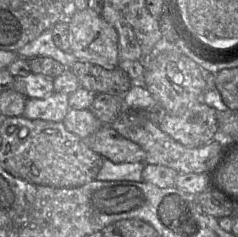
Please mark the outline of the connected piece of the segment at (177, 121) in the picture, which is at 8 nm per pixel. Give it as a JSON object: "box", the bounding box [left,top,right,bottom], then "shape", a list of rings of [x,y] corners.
{"box":[159,103,220,148],"shape":[[[196,103],[182,115],[167,114],[159,128],[177,142],[191,148],[220,138],[217,110],[206,103]]]}

